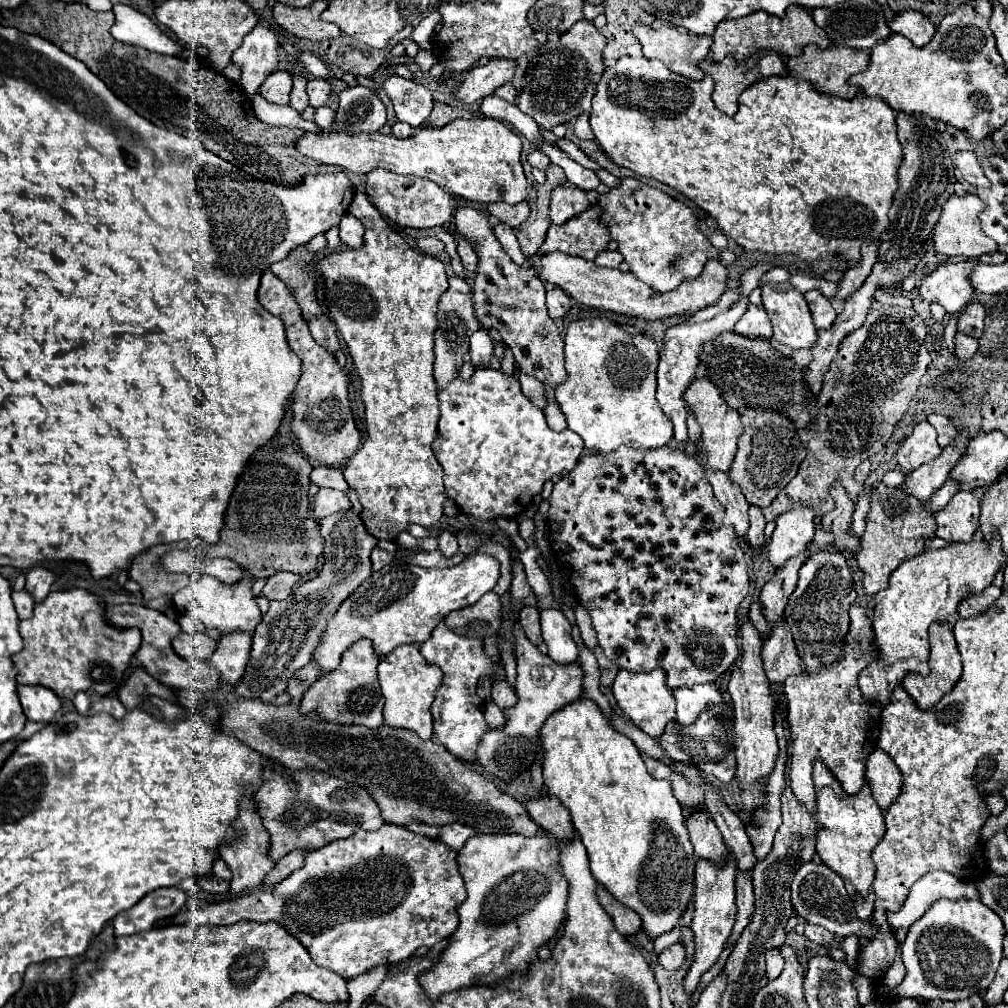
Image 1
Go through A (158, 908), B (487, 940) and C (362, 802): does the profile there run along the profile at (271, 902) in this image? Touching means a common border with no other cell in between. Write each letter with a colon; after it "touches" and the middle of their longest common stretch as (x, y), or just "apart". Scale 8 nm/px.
A: touches (177, 913)
B: touches (466, 894)
C: touches (347, 837)

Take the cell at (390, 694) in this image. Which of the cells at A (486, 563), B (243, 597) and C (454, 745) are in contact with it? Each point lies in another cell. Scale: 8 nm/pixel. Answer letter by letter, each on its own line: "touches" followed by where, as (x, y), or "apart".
A: touches (398, 646)
B: apart
C: touches (437, 687)

